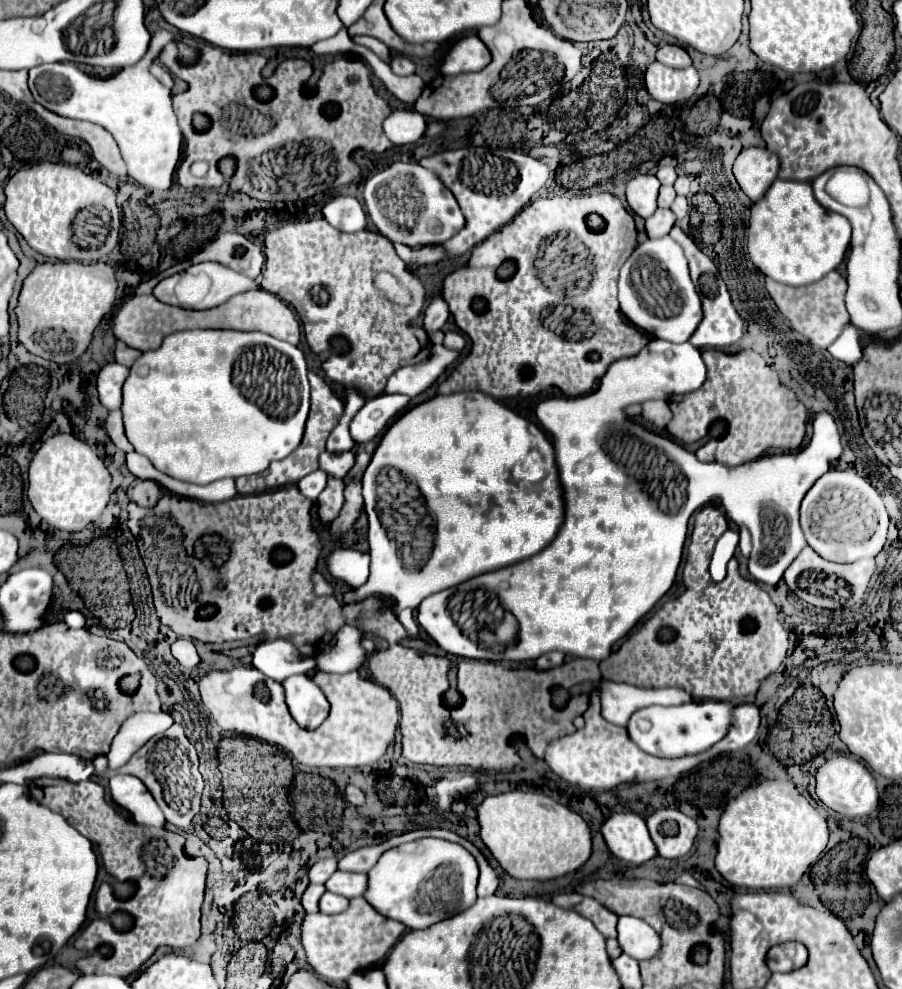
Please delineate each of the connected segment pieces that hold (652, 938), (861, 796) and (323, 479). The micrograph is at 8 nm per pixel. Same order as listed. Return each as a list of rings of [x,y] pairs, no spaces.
[[[621,916],[617,932],[619,932],[617,940],[621,950],[639,962],[653,960],[661,950],[659,934],[641,918]]]
[[[847,756],[831,758],[817,770],[817,796],[825,806],[849,820],[867,818],[879,808],[879,792],[873,774],[867,770],[863,762]]]
[[[315,470],[311,474],[307,474],[305,478],[301,478],[297,482],[301,494],[305,494],[311,500],[317,500],[317,496],[321,494],[327,484],[327,474],[323,470]]]

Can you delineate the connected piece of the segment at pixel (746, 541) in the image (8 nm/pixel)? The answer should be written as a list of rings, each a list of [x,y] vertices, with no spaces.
[[[739,526],[739,534],[740,534],[739,541],[740,552],[744,557],[748,558],[752,548],[749,530],[746,527]]]

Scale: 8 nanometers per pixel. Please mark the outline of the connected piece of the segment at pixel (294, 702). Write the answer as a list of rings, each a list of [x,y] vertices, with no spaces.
[[[305,674],[291,676],[283,682],[283,688],[293,720],[305,730],[321,726],[329,714],[329,702],[313,680]]]

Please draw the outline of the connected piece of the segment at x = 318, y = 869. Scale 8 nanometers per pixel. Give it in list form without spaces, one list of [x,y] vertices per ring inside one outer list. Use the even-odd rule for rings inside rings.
[[[327,858],[327,860],[319,860],[311,866],[309,870],[309,880],[313,884],[323,884],[327,882],[327,878],[337,870],[337,860],[335,858]]]

